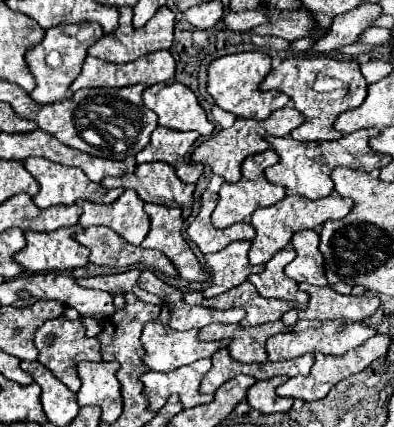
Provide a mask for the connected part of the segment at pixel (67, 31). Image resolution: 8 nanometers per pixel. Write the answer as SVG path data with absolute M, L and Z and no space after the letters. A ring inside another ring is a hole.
M91 21L59 23L51 29L45 29L43 41L31 47L31 51L27 51L27 67L37 83L35 91L29 93L31 99L41 105L67 99L69 85L75 81L75 75L79 75L81 63L87 57L87 47L97 39L101 39L101 35L103 35L103 29L99 27L99 23L91 23Z

